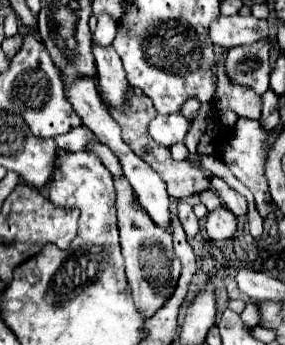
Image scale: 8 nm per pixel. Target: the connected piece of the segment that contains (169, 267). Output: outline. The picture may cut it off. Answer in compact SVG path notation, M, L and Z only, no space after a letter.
M127 179L115 181L117 191L117 219L119 219L119 233L121 233L121 249L125 257L125 271L127 279L131 283L131 293L135 299L135 305L145 317L153 317L159 307L171 297L171 291L175 291L175 283L181 273L181 261L175 257L171 235L165 231L159 231L151 217L135 207L135 193Z

